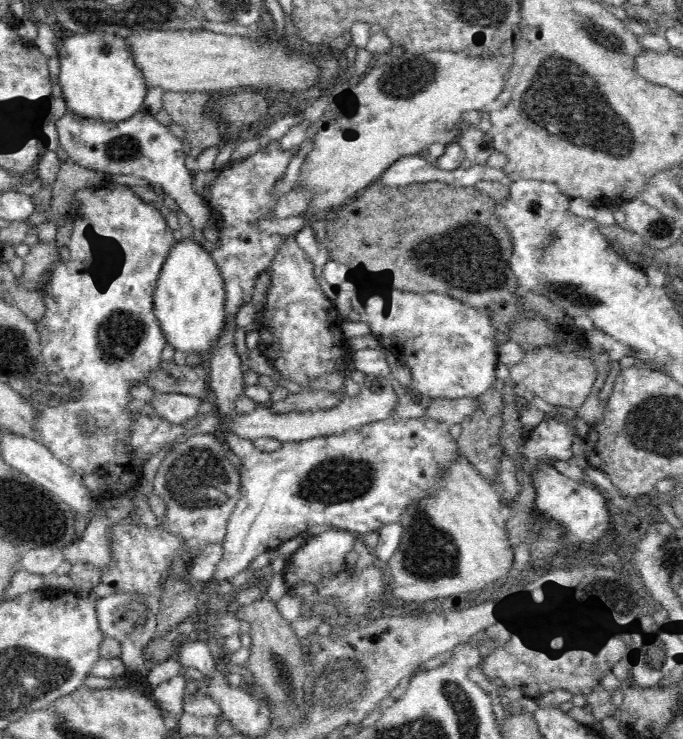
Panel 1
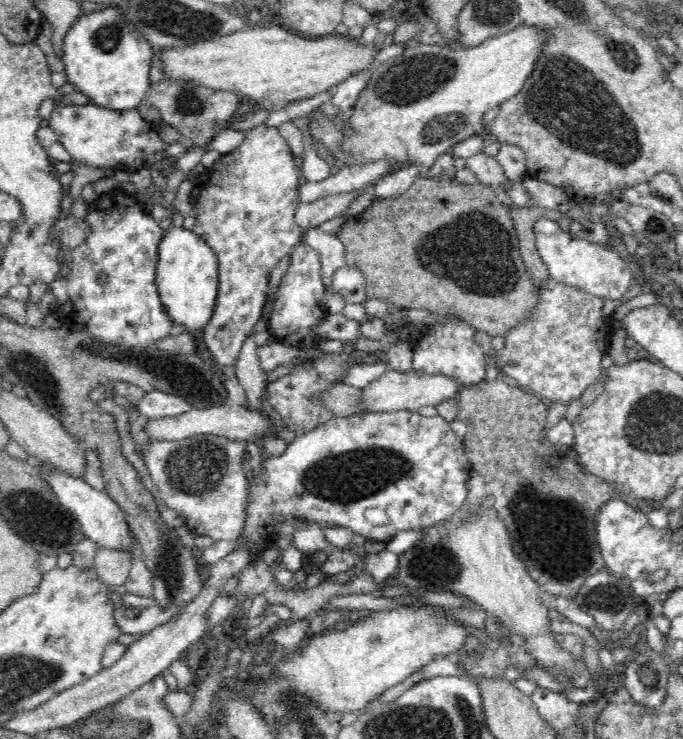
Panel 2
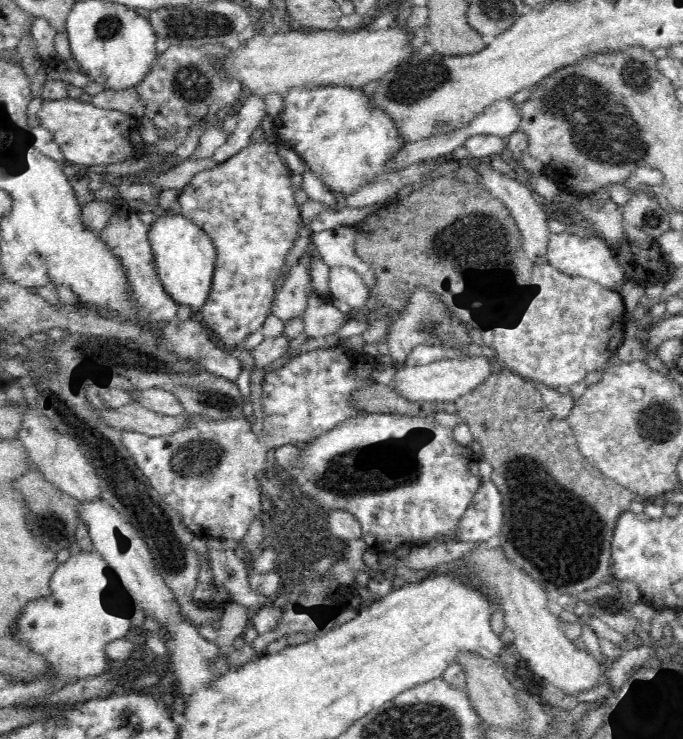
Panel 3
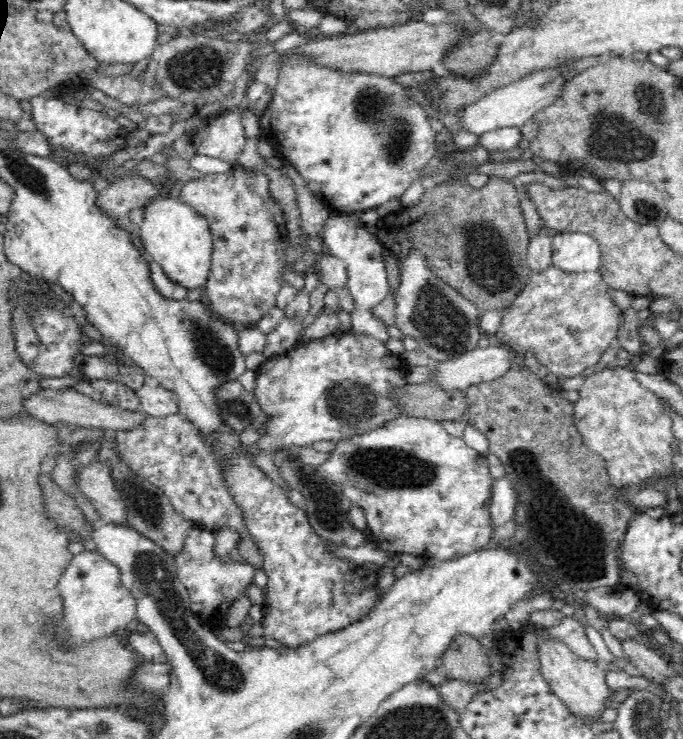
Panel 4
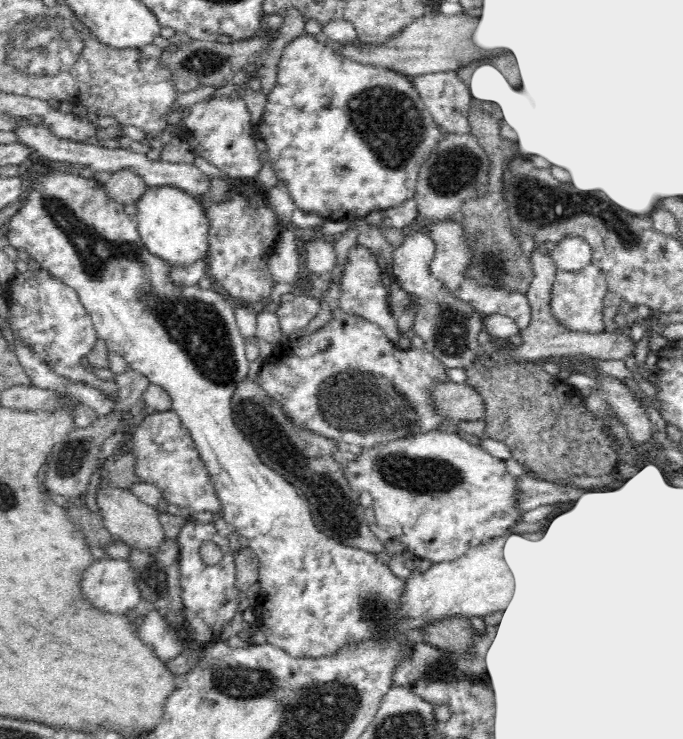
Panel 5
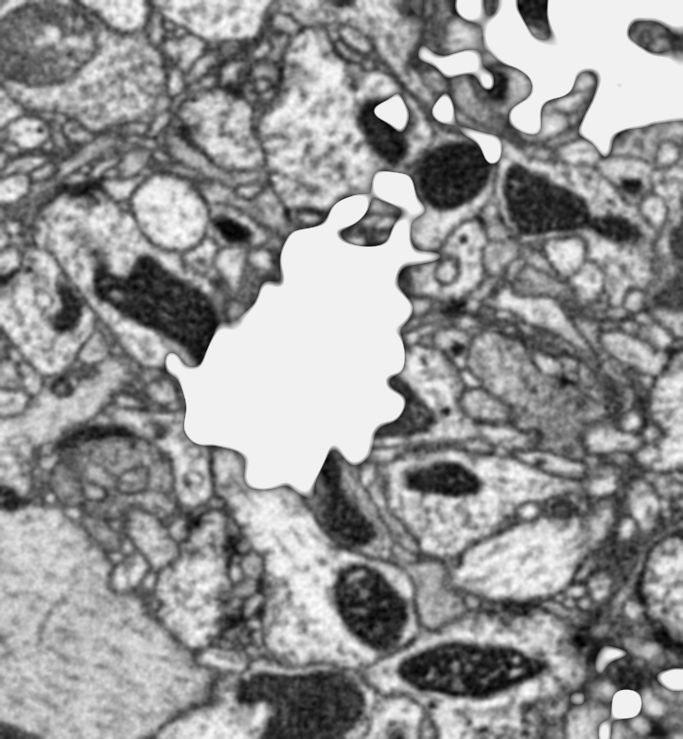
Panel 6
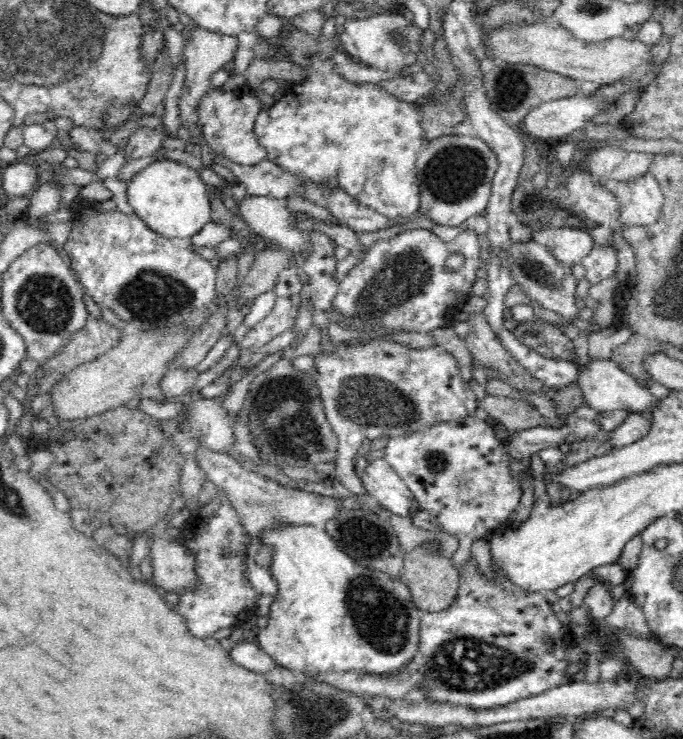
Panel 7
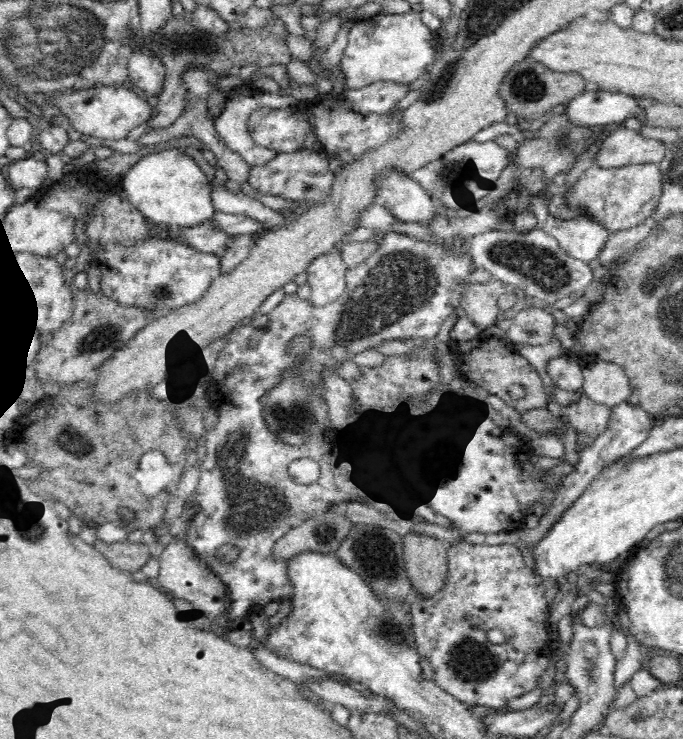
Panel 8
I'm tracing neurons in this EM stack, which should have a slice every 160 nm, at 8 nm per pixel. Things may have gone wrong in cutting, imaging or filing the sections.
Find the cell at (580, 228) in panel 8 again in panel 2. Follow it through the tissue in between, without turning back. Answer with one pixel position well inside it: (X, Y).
(571, 260)

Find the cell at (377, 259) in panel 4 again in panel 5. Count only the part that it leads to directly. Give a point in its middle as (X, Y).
(363, 295)

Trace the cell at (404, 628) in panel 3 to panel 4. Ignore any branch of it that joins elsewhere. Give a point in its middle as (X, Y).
(262, 724)

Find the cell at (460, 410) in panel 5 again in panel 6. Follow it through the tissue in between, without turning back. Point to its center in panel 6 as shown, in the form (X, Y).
(478, 403)

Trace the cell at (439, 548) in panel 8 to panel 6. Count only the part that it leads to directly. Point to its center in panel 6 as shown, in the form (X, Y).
(436, 605)

